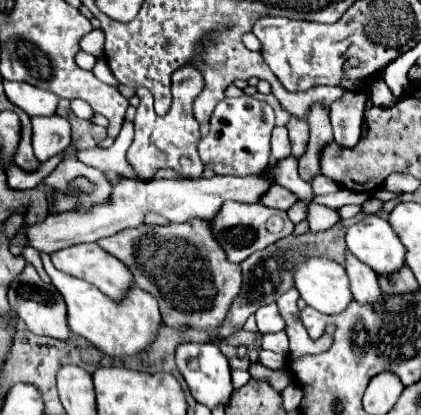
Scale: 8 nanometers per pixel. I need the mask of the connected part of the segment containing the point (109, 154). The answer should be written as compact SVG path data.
M125 120L122 123L122 131L120 135L114 139L114 145L108 149L88 149L88 151L78 151L78 159L86 165L92 165L100 171L112 171L112 173L120 173L120 175L128 175L128 179L138 179L138 173L134 171L134 167L128 163L126 159L126 149L131 145L134 137L134 126L130 121Z

